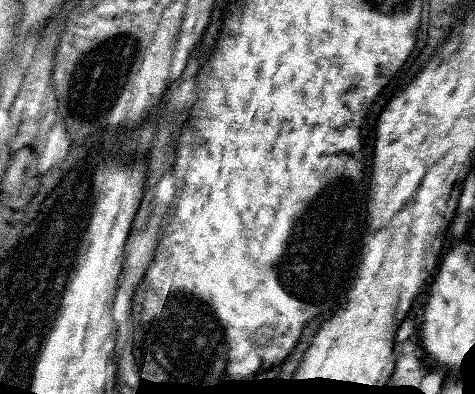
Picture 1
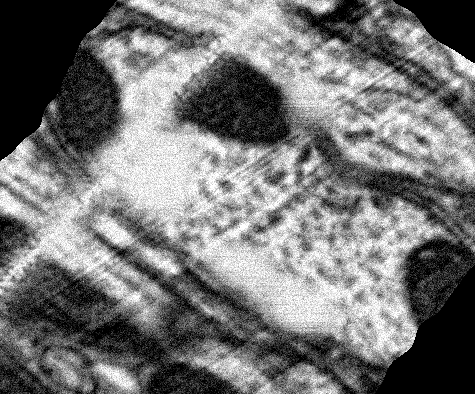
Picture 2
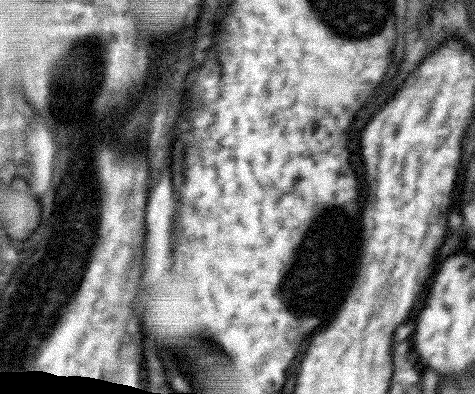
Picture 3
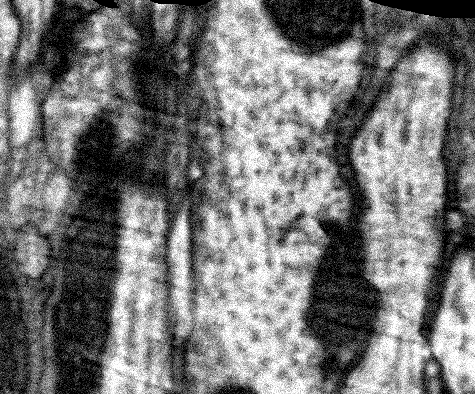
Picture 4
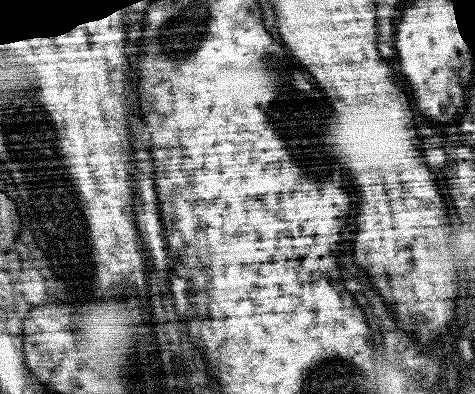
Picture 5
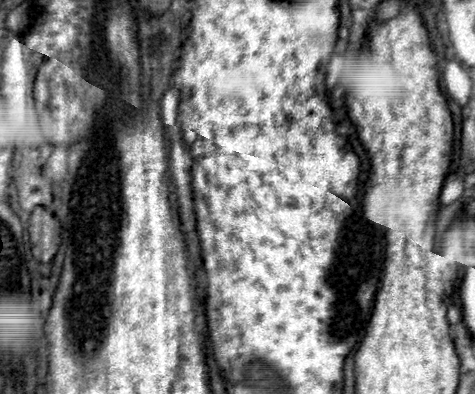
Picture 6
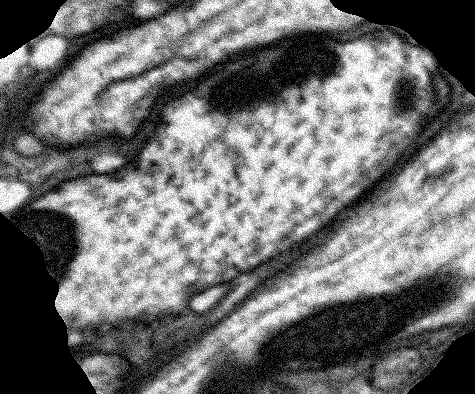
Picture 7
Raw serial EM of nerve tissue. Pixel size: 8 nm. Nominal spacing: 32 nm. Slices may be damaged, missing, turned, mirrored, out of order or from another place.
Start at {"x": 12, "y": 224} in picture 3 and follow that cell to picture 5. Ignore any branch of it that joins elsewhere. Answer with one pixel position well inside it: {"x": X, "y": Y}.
{"x": 5, "y": 220}

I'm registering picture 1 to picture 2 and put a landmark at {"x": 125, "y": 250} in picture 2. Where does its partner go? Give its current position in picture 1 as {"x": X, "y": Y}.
{"x": 139, "y": 227}

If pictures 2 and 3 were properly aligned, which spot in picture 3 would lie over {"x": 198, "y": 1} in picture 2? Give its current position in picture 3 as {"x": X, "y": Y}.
{"x": 343, "y": 352}

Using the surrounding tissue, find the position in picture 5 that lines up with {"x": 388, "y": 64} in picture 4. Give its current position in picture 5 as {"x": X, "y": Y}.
{"x": 395, "y": 337}

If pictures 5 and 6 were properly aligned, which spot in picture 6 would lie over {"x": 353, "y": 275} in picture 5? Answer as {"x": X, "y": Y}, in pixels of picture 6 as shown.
{"x": 338, "y": 77}

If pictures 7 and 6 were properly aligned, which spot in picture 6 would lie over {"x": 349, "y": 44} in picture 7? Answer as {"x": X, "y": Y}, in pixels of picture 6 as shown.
{"x": 340, "y": 364}

